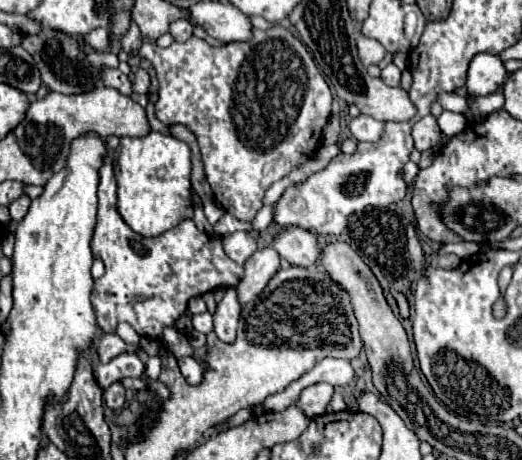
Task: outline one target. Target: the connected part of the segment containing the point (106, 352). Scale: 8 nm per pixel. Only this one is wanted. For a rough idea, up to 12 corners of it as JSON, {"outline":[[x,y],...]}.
{"outline":[[105,334],[97,344],[101,362],[127,350],[119,334]]}

